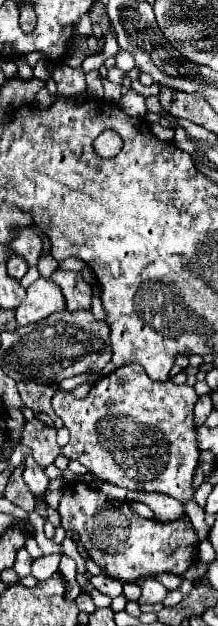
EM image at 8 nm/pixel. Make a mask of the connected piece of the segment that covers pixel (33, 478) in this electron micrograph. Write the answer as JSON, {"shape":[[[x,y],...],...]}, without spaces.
{"shape":[[[26,455],[26,457],[24,457],[24,481],[26,481],[28,489],[30,489],[34,495],[46,493],[48,477],[44,475],[44,467],[40,467],[40,465],[32,459],[32,455]]]}

